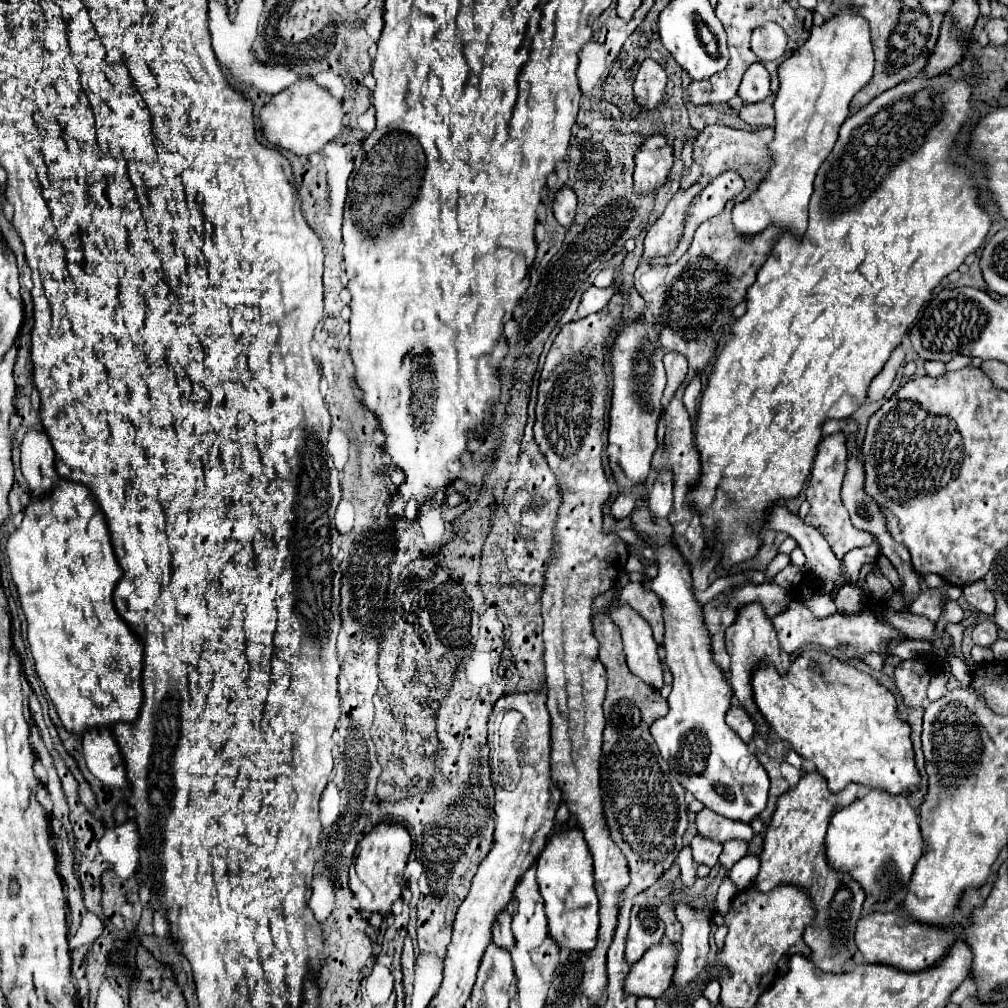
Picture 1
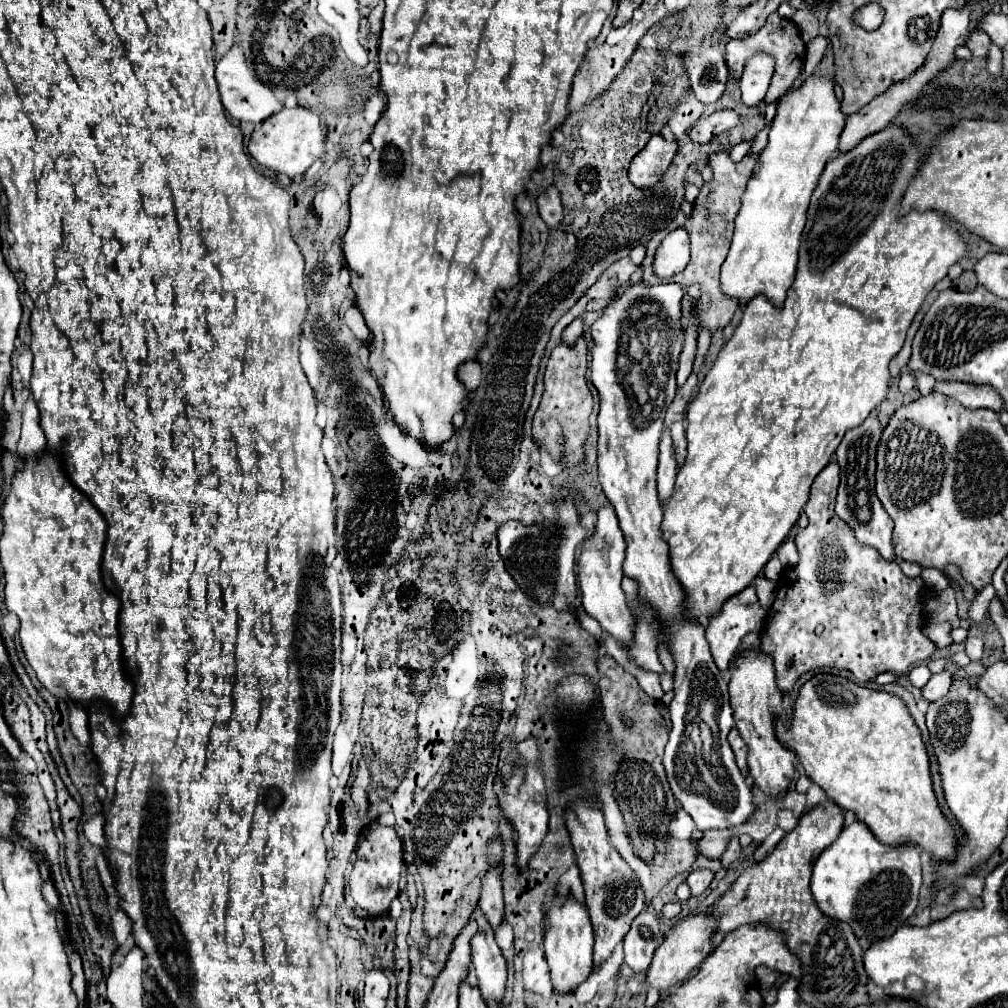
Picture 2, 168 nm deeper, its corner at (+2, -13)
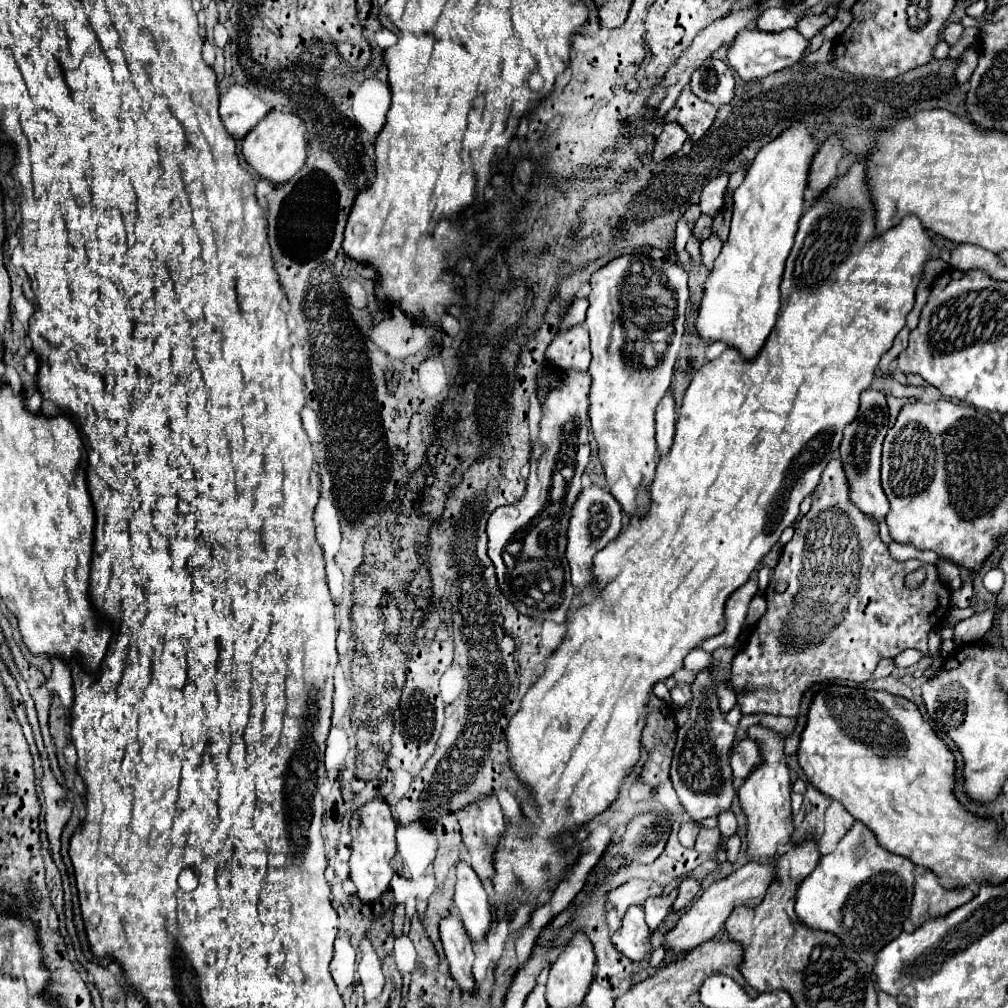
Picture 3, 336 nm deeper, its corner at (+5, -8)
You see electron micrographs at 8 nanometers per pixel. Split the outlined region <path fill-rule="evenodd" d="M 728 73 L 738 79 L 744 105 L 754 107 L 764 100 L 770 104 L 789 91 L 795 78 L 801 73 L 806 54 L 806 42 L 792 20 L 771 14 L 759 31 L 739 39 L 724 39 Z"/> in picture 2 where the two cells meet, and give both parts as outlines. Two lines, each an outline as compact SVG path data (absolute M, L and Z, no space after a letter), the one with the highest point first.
M776 13L768 16L764 26L760 27L759 31L755 31L755 34L739 39L724 39L722 44L723 51L725 51L728 73L734 76L735 79L740 78L746 60L753 57L753 55L768 54L768 56L773 58L776 67L768 94L766 94L764 99L766 104L780 99L782 95L789 91L795 78L801 73L806 54L806 42L802 40L798 27L795 26L792 20L781 18Z
M756 54L746 60L743 73L738 78L744 105L754 107L766 98L775 67L768 54Z

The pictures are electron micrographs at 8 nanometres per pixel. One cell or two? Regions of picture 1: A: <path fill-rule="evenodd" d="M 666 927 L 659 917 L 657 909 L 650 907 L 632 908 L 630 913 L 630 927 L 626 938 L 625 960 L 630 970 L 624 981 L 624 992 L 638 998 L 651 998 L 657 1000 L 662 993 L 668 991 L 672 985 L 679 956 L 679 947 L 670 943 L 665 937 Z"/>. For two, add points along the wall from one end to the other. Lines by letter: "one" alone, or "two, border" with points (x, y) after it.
A: two, border (664, 936), (647, 951), (630, 966)

